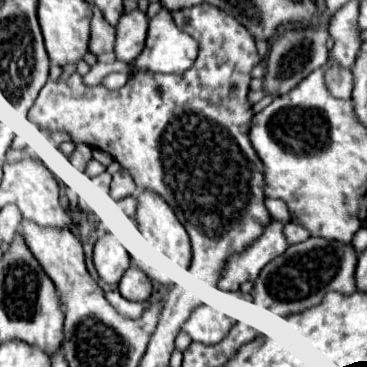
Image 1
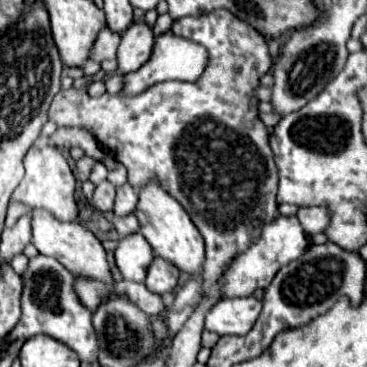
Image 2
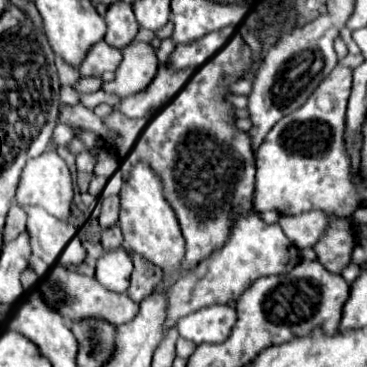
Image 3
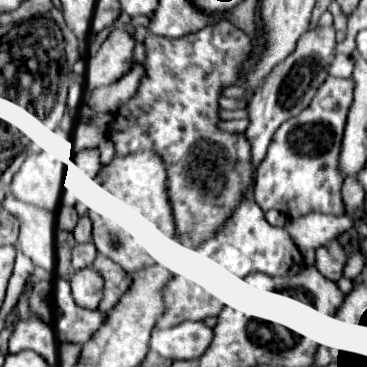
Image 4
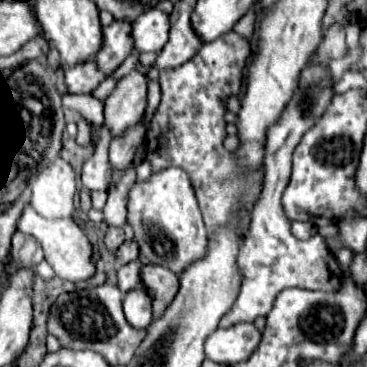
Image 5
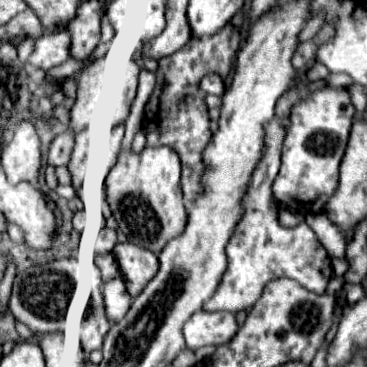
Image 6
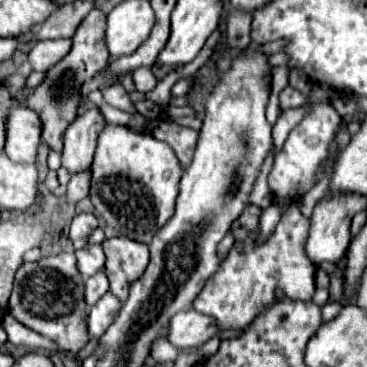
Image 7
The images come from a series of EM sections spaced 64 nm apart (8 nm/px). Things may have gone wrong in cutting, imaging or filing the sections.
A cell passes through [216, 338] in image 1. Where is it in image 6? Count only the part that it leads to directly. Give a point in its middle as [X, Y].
[206, 328]

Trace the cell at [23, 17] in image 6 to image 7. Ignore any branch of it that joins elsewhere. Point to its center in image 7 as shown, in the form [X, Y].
[63, 23]

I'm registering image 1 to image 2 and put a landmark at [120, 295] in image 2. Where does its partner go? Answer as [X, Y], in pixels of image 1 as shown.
[95, 301]

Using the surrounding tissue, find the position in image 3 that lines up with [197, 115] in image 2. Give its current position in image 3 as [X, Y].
[186, 121]

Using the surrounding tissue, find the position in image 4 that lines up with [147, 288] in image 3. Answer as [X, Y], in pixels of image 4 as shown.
[122, 301]

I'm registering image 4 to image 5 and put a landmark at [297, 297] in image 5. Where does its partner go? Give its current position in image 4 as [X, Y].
[264, 281]

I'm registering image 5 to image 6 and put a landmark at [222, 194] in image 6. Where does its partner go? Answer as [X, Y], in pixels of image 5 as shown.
[237, 207]

